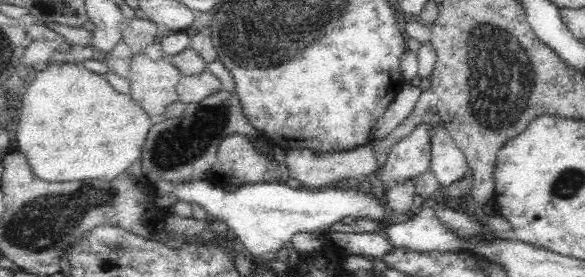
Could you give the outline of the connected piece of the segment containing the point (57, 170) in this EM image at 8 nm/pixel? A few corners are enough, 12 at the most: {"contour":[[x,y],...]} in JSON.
{"contour":[[82,65],[29,79],[16,140],[43,181],[113,181],[151,125]]}

